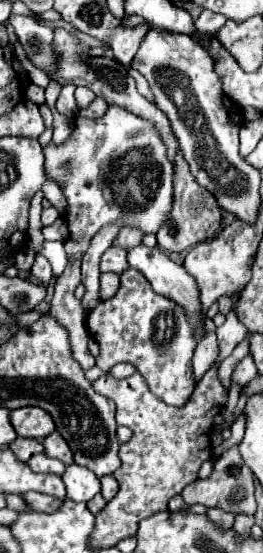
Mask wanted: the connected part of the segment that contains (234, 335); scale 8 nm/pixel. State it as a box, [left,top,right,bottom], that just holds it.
[213,291,247,365]

